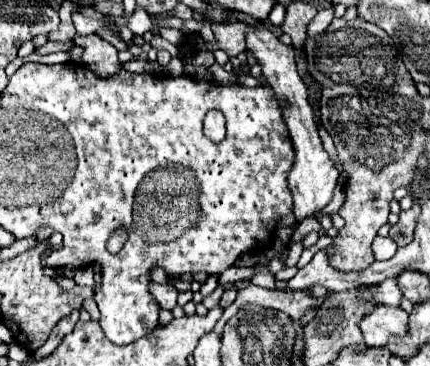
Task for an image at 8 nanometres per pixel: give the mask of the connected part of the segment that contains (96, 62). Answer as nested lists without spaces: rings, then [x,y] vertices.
[[[76,34],[72,38],[72,44],[84,48],[82,62],[94,74],[98,74],[100,78],[110,78],[110,76],[114,76],[122,70],[122,64],[118,60],[118,50],[112,44],[100,40],[98,36],[94,36],[94,34],[90,34],[90,36]]]

